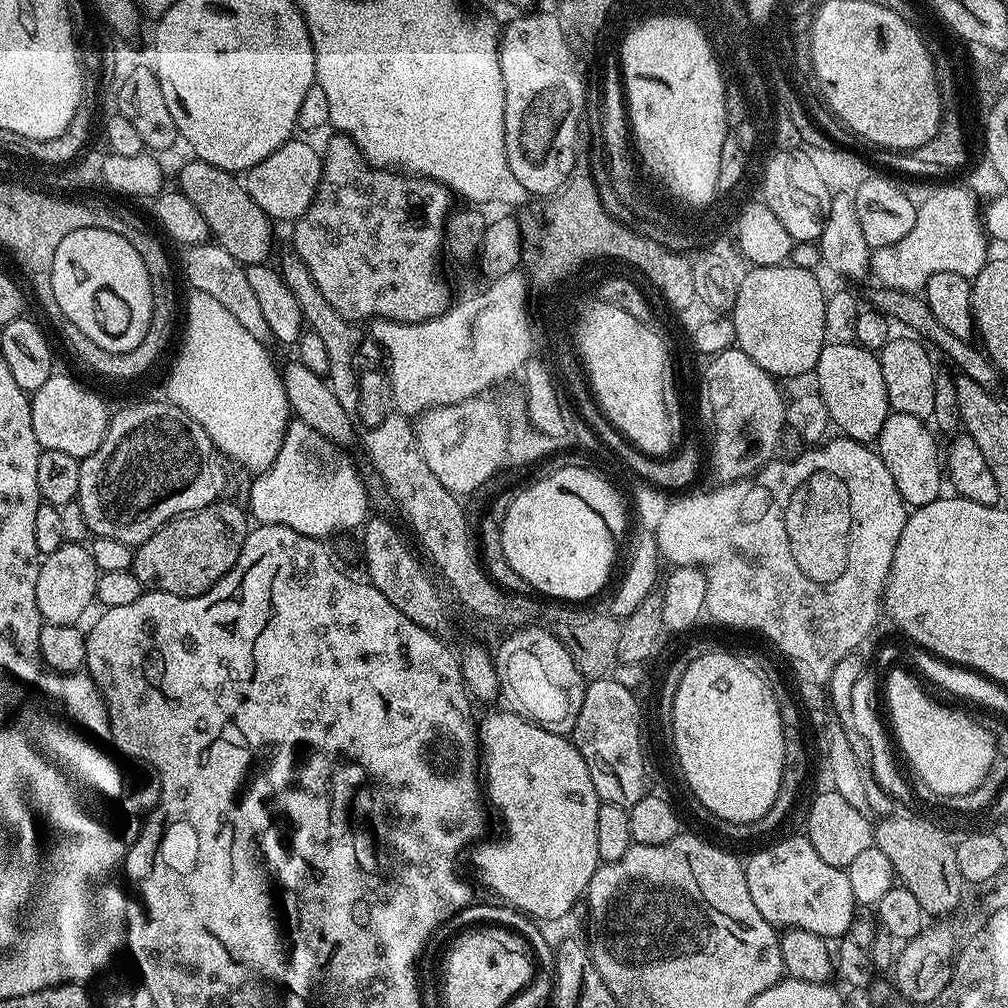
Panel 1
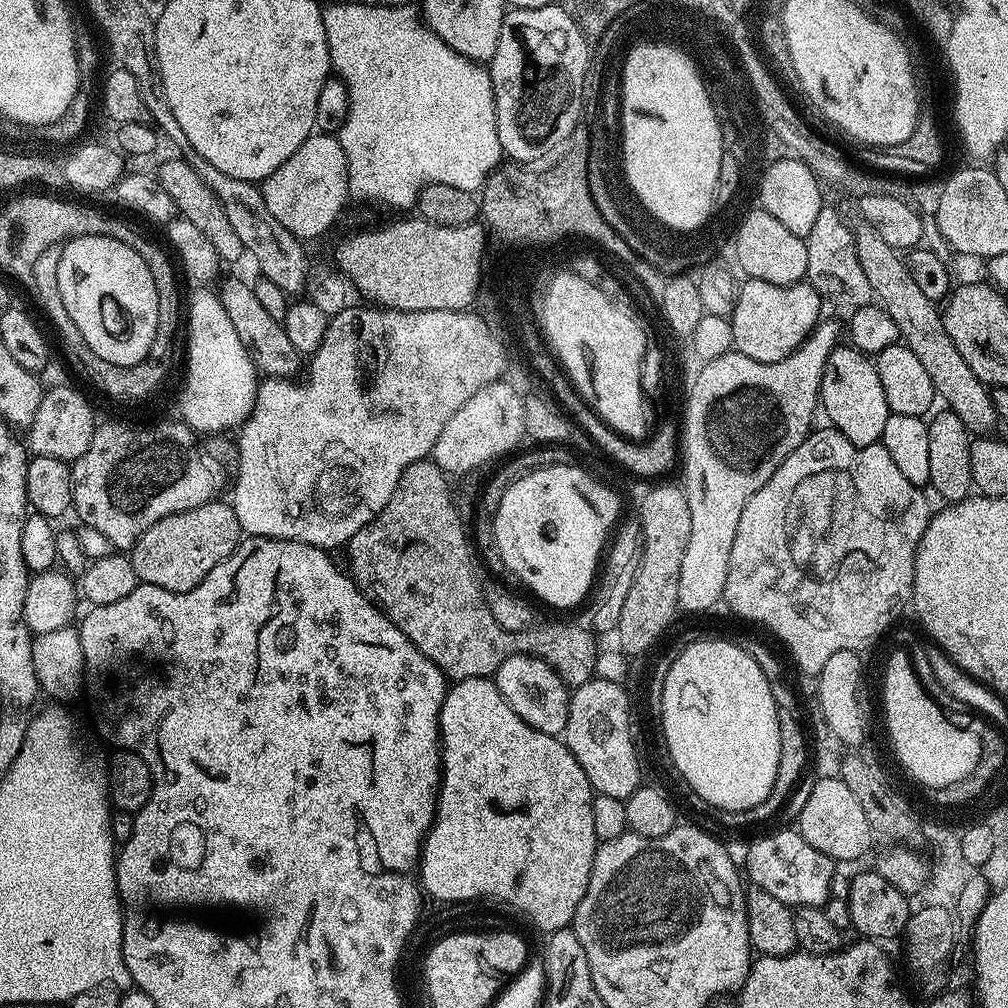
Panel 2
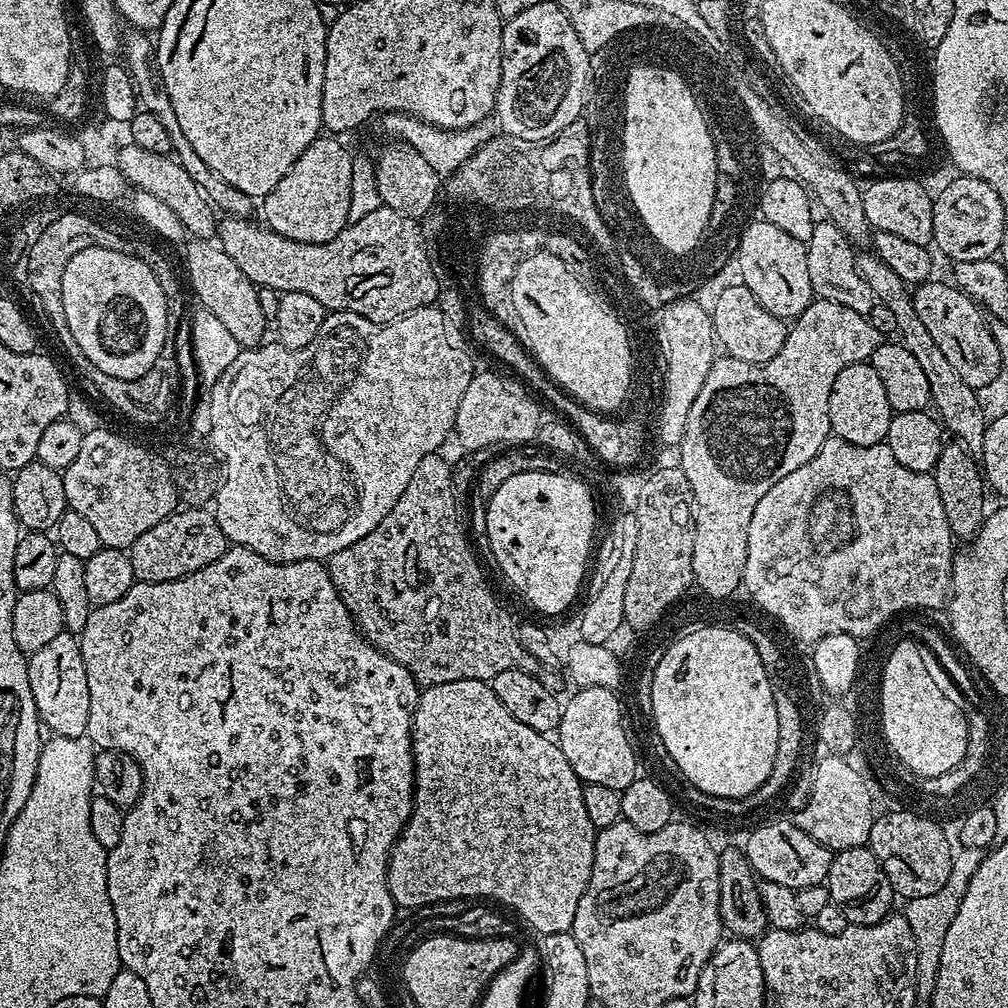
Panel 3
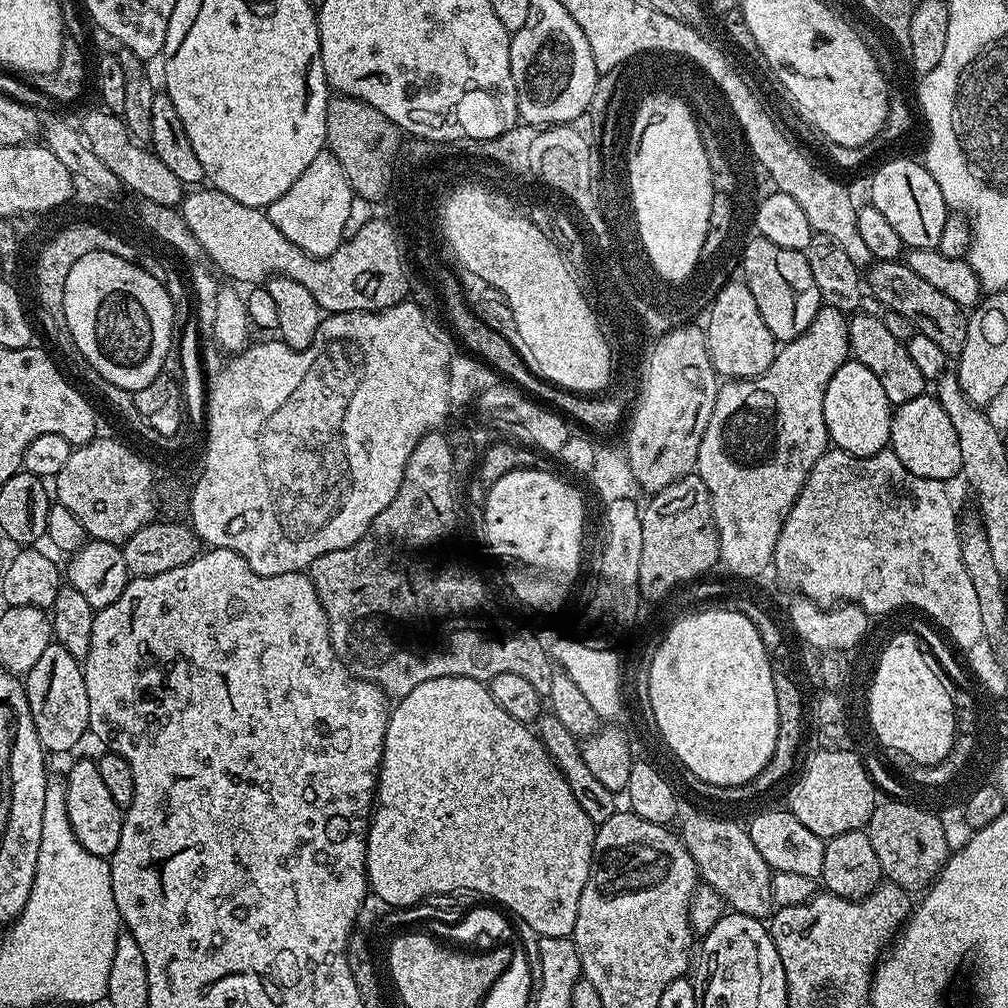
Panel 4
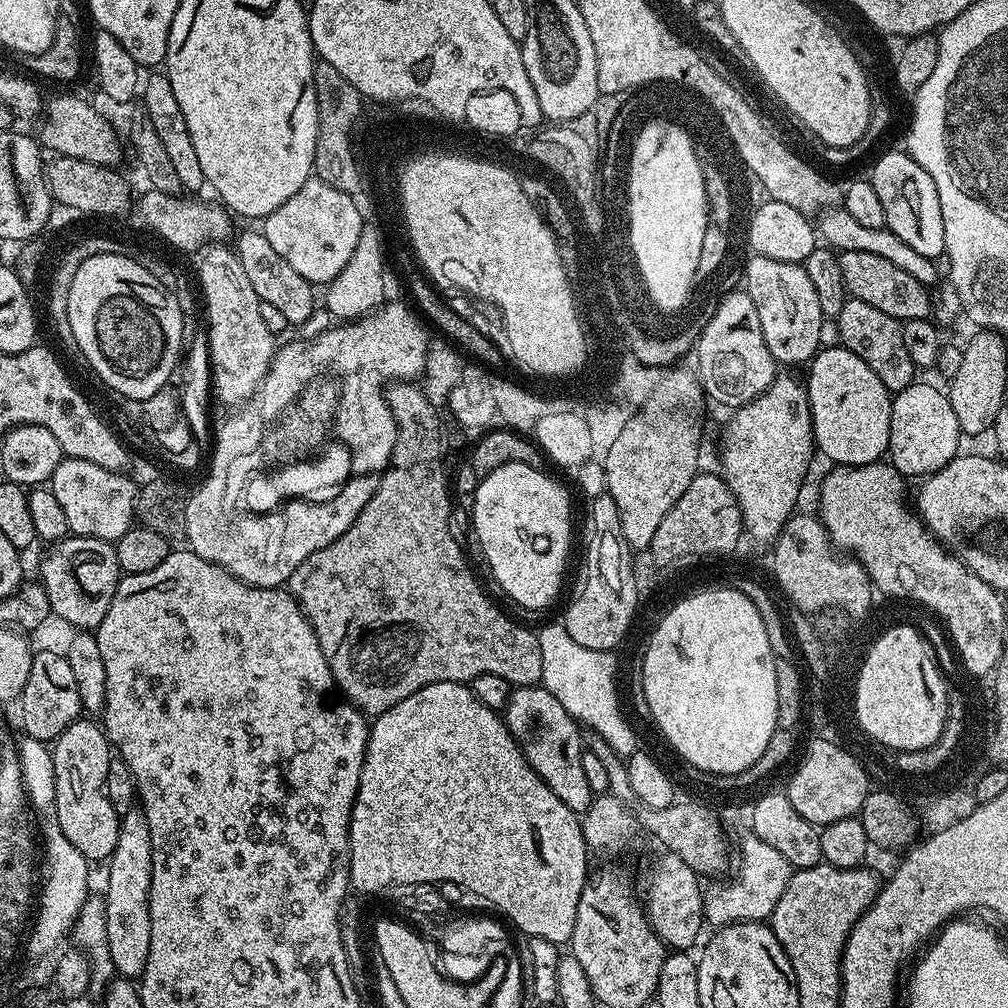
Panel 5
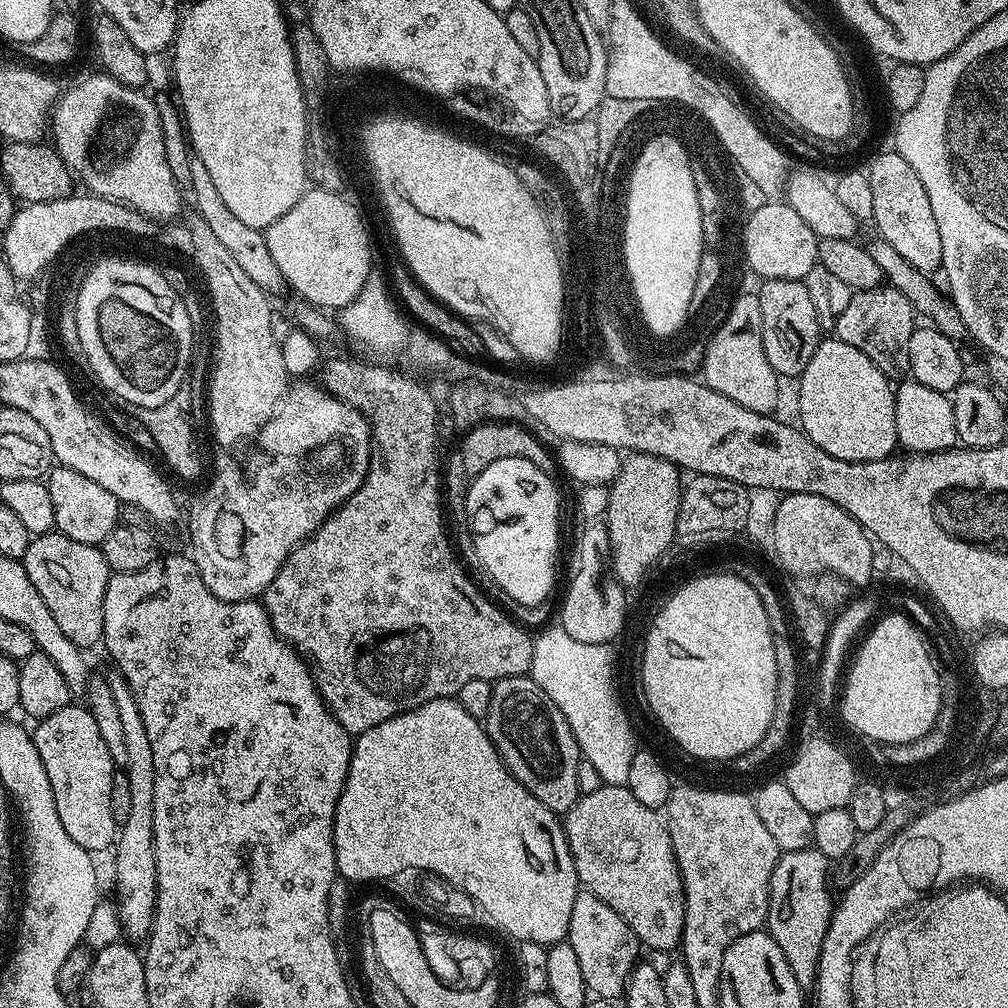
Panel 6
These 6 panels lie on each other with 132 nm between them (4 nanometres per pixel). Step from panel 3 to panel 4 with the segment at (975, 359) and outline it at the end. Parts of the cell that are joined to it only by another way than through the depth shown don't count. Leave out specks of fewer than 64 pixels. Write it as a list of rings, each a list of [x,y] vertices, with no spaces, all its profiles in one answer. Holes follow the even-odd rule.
[[[882,260],[873,263],[866,272],[866,288],[880,304],[889,312],[897,312],[906,318],[916,327],[917,333],[925,336],[936,348],[941,348],[951,358],[959,357],[962,346],[966,342],[966,319],[965,309],[959,306],[942,290],[930,286],[919,274],[910,270],[907,262],[900,260]]]

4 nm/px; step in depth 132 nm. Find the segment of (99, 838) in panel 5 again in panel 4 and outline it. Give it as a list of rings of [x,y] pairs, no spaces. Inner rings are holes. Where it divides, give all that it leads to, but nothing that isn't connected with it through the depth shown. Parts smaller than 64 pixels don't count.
[[[76,760],[68,768],[68,780],[63,781],[64,793],[66,794],[66,814],[70,818],[70,826],[90,850],[90,854],[111,858],[114,850],[118,850],[118,838],[122,838],[122,822],[124,812],[114,802],[113,796],[109,793],[108,787],[102,783],[102,774],[98,774],[96,760]]]

